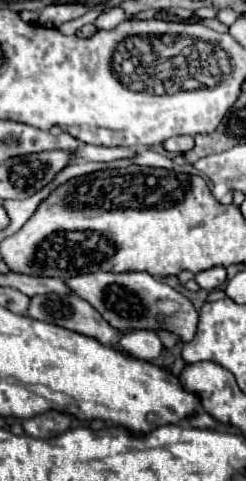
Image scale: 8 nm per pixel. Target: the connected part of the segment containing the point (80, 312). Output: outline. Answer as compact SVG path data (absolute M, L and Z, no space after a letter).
M33 295L27 315L37 321L53 323L75 333L93 337L105 345L113 345L119 341L119 331L113 329L87 301L77 295Z

